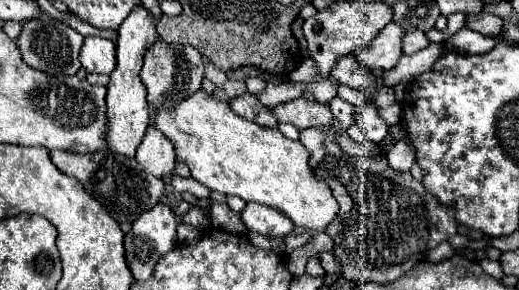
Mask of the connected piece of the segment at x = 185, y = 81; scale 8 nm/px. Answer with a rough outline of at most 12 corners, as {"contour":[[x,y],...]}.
{"contour":[[156,41],[140,77],[150,109],[202,87],[192,45]]}

